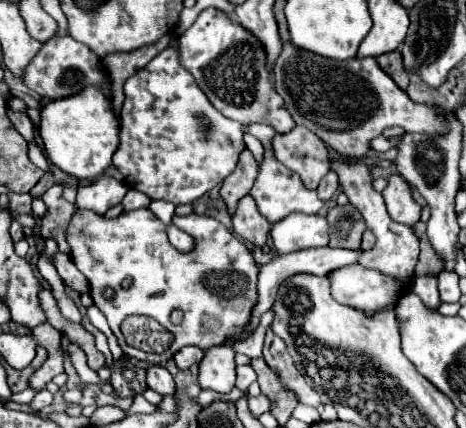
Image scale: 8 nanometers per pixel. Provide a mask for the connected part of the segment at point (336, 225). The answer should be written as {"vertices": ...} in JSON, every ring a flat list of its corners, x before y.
{"vertices":[[337,205,329,209,327,223,329,223,329,245,331,247,359,251,361,235,365,231,365,221,353,205,345,205,345,207]]}

